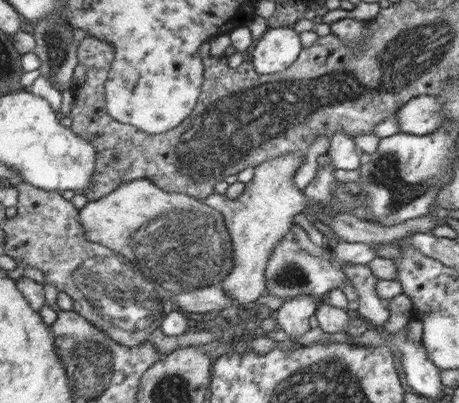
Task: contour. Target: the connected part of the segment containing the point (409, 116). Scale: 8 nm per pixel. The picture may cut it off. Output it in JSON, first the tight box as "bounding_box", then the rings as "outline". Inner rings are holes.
{"bounding_box":[393,95,442,136],"outline":[[[418,95],[393,112],[400,133],[422,136],[442,124],[441,106],[433,95]]]}

